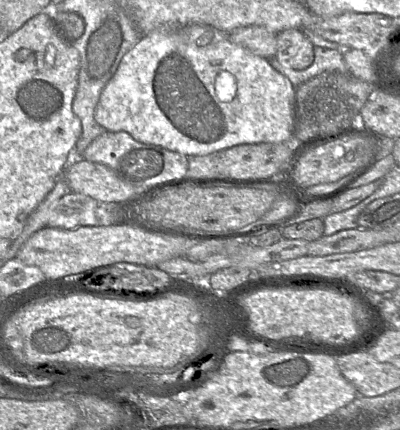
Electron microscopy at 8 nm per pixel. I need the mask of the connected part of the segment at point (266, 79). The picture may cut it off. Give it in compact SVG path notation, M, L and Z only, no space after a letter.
M192 23L175 27L159 27L143 35L142 39L122 57L114 75L103 88L95 108L94 118L106 131L126 132L140 143L160 146L187 157L196 157L242 144L290 142L294 130L294 96L295 87L287 78L276 72L267 59L231 43L224 37L224 31L206 24Z

